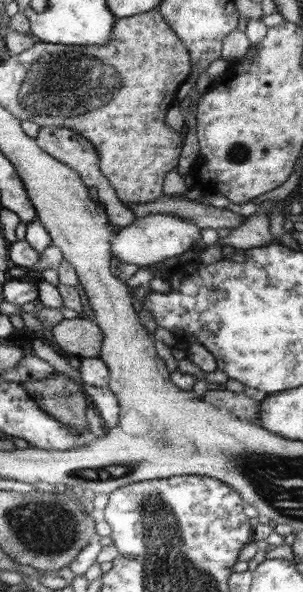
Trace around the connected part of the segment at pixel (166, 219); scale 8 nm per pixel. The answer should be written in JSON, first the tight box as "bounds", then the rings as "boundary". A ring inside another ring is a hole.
{"bounds":[112,213,201,267],"boundary":[[[157,213],[136,217],[130,225],[126,225],[116,235],[115,241],[112,242],[112,249],[114,259],[122,263],[135,263],[141,267],[160,263],[170,257],[179,257],[185,251],[192,250],[193,246],[200,241],[201,229],[196,224],[184,218]]]}

